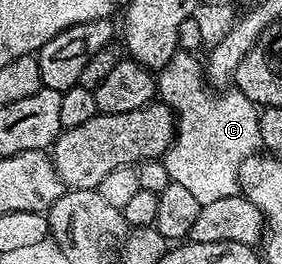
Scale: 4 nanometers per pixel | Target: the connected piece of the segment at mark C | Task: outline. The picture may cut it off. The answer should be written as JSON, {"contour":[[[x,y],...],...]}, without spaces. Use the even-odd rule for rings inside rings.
{"contour":[[[177,51],[167,66],[157,74],[157,93],[160,101],[168,105],[177,121],[177,133],[173,144],[164,154],[168,176],[172,183],[184,186],[199,202],[210,204],[216,199],[231,197],[240,193],[238,172],[243,162],[256,155],[261,149],[262,138],[259,131],[260,109],[246,96],[236,90],[218,92],[213,89],[205,75],[204,65],[194,53]]]}

